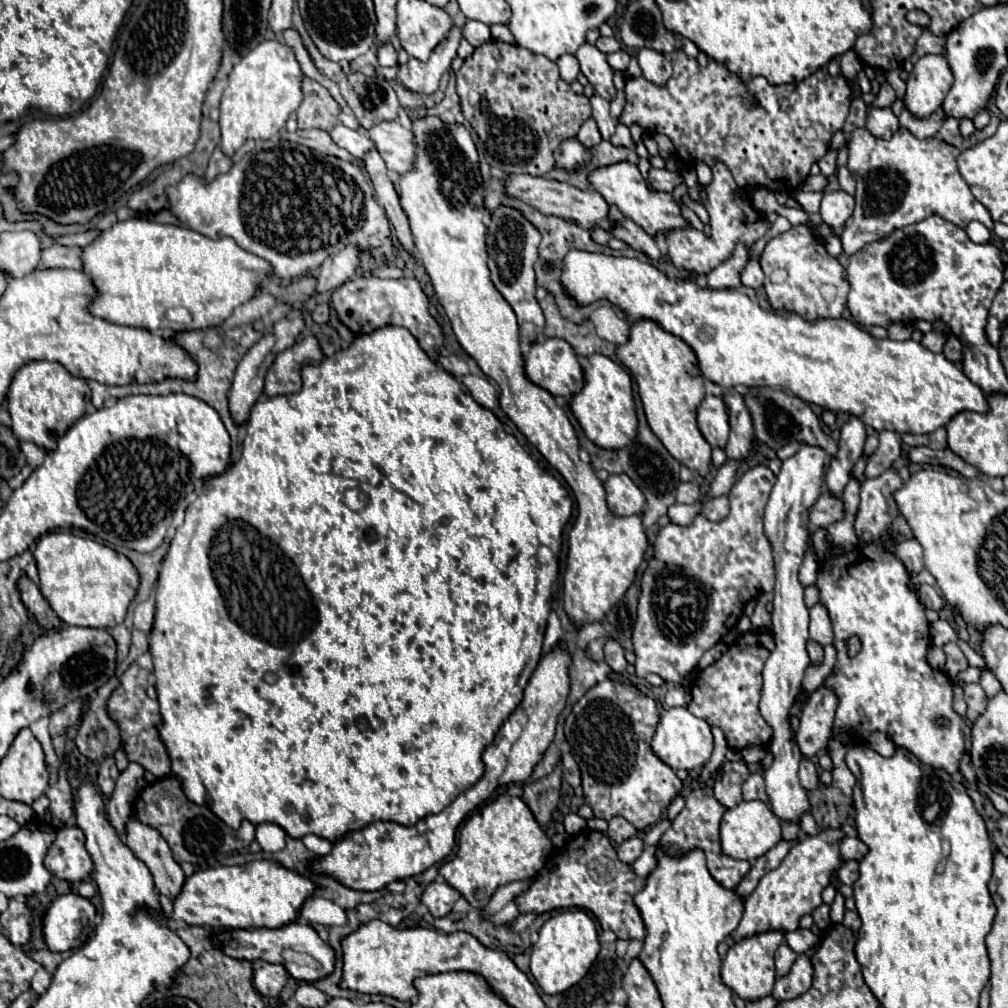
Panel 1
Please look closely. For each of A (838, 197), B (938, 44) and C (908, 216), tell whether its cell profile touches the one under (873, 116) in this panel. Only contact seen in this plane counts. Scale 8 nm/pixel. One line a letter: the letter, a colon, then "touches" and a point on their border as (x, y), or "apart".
A: apart
B: apart
C: touches (881, 137)

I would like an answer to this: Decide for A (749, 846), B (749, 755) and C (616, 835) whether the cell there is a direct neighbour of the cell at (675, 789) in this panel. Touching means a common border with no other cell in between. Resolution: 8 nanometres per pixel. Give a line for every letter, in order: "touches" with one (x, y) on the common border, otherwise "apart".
A: apart
B: apart
C: touches (626, 821)

